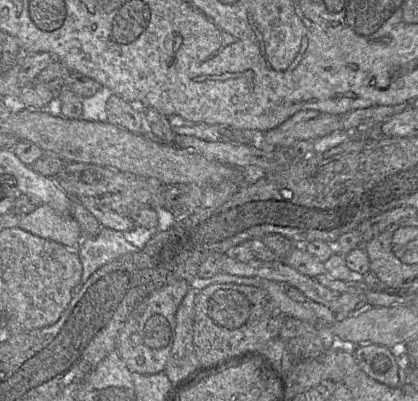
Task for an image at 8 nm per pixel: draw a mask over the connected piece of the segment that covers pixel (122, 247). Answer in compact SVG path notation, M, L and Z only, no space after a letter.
M102 227L97 236L84 237L78 249L82 275L72 290L72 296L80 291L97 269L122 255L138 251L140 249L130 243L122 231Z

